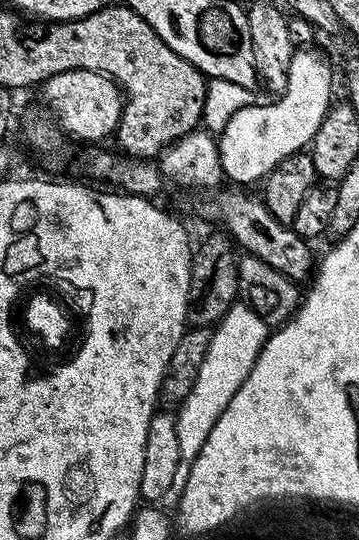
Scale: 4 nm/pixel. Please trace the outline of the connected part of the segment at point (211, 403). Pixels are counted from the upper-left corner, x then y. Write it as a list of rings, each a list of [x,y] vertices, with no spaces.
[[[236,302],[229,308],[228,313],[216,324],[211,334],[211,345],[207,349],[207,357],[203,357],[203,365],[199,365],[199,377],[195,377],[195,385],[191,385],[191,393],[176,408],[177,428],[179,429],[179,470],[175,472],[175,485],[171,485],[169,499],[180,499],[187,473],[199,457],[199,449],[203,449],[203,441],[207,441],[211,429],[215,429],[215,421],[223,417],[223,409],[231,405],[231,397],[239,393],[239,385],[247,381],[247,373],[255,365],[265,340],[269,338],[271,328],[252,311],[247,304]]]

